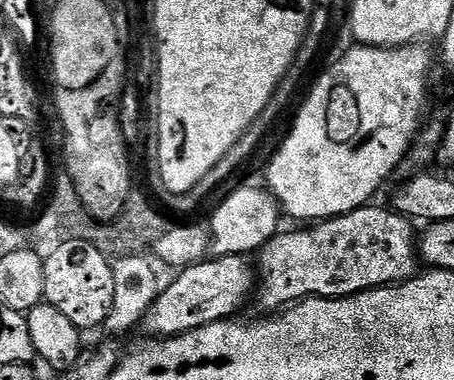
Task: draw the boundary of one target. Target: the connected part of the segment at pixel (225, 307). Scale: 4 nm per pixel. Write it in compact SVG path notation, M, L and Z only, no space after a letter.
M248 255L218 256L206 259L190 268L180 269L177 280L162 287L157 301L145 312L143 328L153 338L182 336L185 332L199 330L208 324L220 324L228 321L245 303L250 303L259 283L259 272Z

